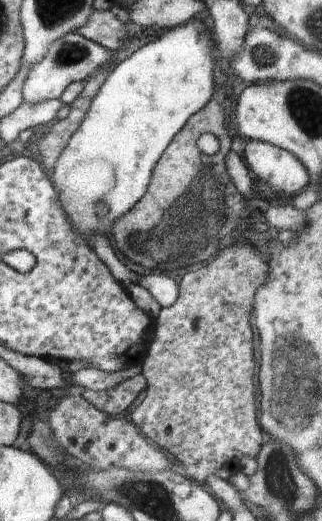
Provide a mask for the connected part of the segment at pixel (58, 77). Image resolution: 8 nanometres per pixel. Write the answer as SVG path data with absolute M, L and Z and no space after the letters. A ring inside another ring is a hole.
M77 32L63 35L61 39L53 41L43 59L29 69L29 73L27 73L23 82L22 101L25 101L25 103L41 103L41 101L47 101L47 99L60 99L69 83L89 79L89 76L93 75L92 73L95 70L111 63L117 57L121 57L121 59L125 57L122 50L121 55L118 55L118 52L105 49L102 45L83 37Z

